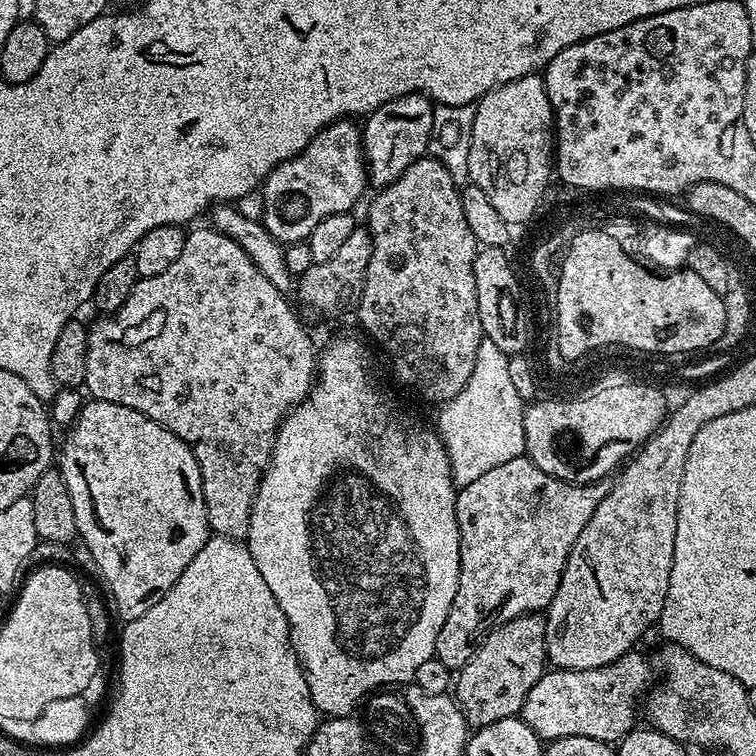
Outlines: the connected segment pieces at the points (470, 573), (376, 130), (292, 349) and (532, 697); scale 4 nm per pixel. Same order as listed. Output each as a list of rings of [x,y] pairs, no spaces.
[[[523,455],[518,458],[510,458],[510,462],[505,462],[502,466],[494,466],[494,470],[481,474],[475,482],[470,482],[470,486],[457,491],[456,517],[458,518],[458,530],[460,531],[460,573],[458,574],[458,590],[454,594],[450,614],[446,614],[446,622],[442,622],[442,630],[438,630],[435,659],[440,660],[442,666],[458,670],[470,659],[476,647],[484,641],[484,637],[497,624],[524,616],[527,612],[540,614],[547,609],[548,604],[558,590],[558,582],[562,582],[564,567],[570,558],[570,550],[574,550],[574,542],[578,542],[578,534],[582,534],[582,530],[586,530],[586,522],[590,522],[594,510],[598,510],[598,502],[602,502],[602,498],[608,496],[611,488],[612,480],[608,478],[597,480],[594,484],[572,484],[569,480],[559,480],[542,470],[538,470],[538,466],[534,466],[534,462],[528,459],[527,455]]]
[[[411,92],[394,98],[369,112],[362,124],[364,163],[368,169],[368,184],[373,189],[385,188],[404,173],[406,166],[428,152],[434,121],[434,101],[421,92]]]
[[[193,227],[186,235],[186,246],[182,246],[181,256],[172,263],[163,274],[145,276],[136,281],[134,290],[130,290],[130,298],[117,312],[104,314],[100,321],[94,323],[88,330],[88,353],[86,354],[86,378],[84,388],[87,395],[94,400],[114,402],[118,406],[130,406],[130,410],[138,410],[146,414],[158,426],[170,430],[194,454],[194,458],[200,463],[202,474],[202,494],[206,498],[206,514],[208,515],[208,527],[215,535],[225,536],[231,540],[243,541],[248,535],[248,523],[250,522],[250,510],[256,497],[256,491],[260,485],[260,479],[264,477],[264,471],[274,450],[276,435],[284,417],[302,403],[312,390],[312,385],[318,379],[318,348],[312,345],[312,336],[304,329],[302,321],[296,317],[294,309],[288,305],[289,297],[278,290],[251,258],[242,250],[242,246],[234,238],[227,237],[214,227]]]
[[[630,651],[606,666],[590,670],[554,668],[545,671],[523,700],[521,719],[544,742],[574,736],[617,743],[635,727],[636,712],[638,716],[644,686],[650,678],[650,666],[639,652]]]

